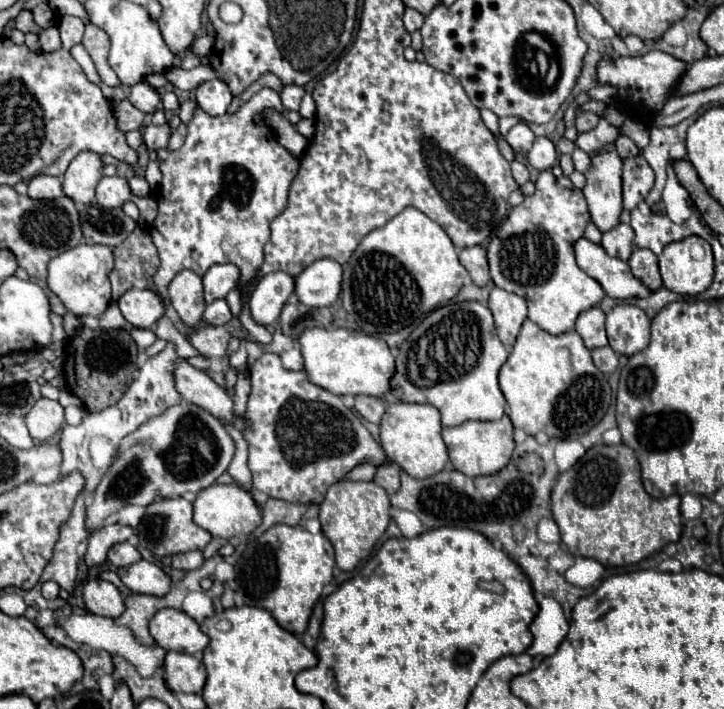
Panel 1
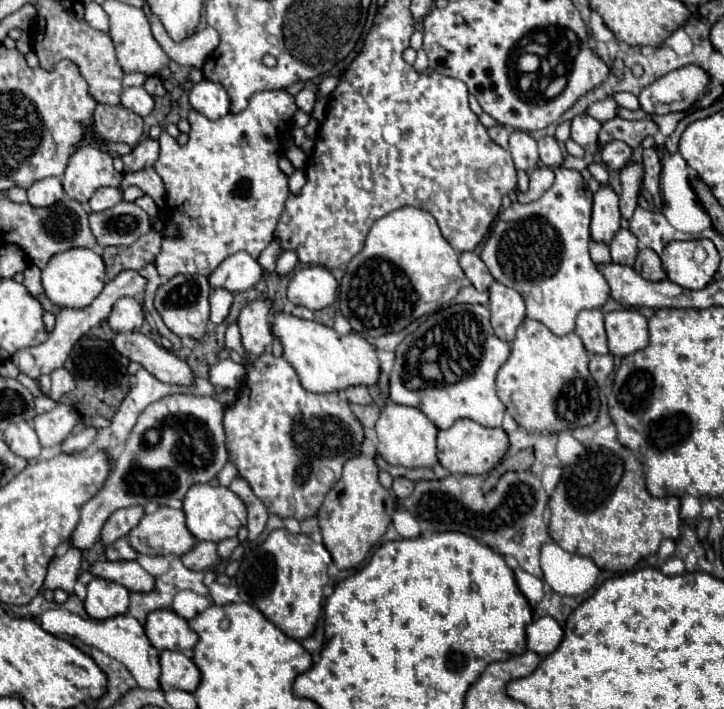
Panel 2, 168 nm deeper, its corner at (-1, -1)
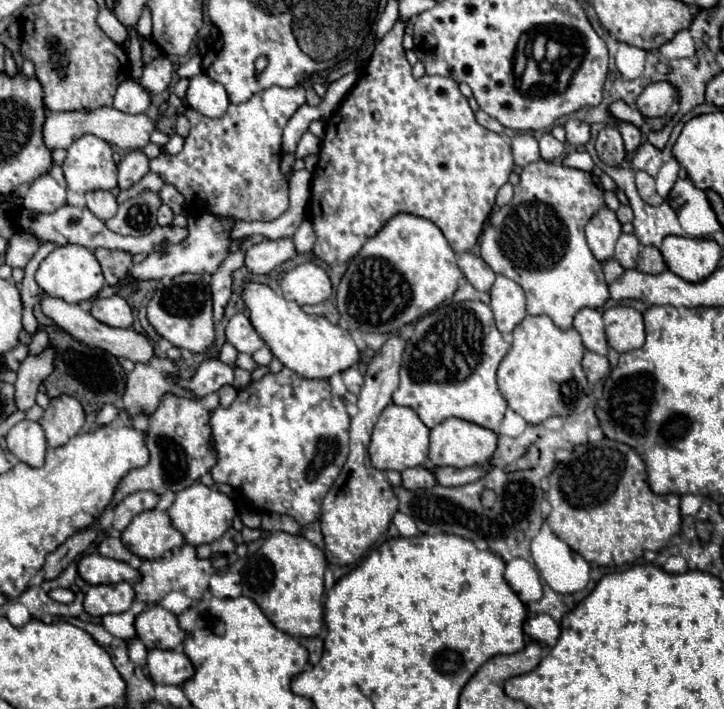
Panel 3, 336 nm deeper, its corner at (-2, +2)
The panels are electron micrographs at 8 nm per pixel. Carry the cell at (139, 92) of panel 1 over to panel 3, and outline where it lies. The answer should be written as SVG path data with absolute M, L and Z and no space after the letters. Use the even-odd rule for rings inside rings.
M126 79L126 81L120 83L120 87L118 87L116 95L114 95L112 107L122 111L122 113L130 113L130 115L146 113L146 109L150 107L150 97L144 91L144 87L140 87L132 79Z

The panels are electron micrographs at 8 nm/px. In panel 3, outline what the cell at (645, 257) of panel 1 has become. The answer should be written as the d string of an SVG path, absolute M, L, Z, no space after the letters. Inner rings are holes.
M642 247L636 269L642 273L662 273L666 269L662 253L656 247Z

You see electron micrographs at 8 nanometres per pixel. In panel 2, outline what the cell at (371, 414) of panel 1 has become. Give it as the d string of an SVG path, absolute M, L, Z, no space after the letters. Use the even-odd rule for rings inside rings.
M351 386L345 390L345 394L347 394L347 400L353 404L363 404L363 406L373 404L373 398L365 386Z

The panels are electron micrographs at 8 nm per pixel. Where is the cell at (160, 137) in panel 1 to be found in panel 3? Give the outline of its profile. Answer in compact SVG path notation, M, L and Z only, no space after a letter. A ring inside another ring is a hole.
M130 151L130 153L118 163L118 187L120 187L120 189L130 189L130 187L136 185L148 171L150 171L150 167L148 167L148 157L146 157L142 151Z

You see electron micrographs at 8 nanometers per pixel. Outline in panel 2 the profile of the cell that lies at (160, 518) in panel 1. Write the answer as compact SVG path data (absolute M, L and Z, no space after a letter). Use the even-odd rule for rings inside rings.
M161 506L155 514L145 514L137 528L129 532L131 546L149 556L181 556L193 550L197 540L185 524L185 512Z

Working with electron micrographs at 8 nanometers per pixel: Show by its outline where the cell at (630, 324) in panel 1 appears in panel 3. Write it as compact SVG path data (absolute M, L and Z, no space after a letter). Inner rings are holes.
M624 305L606 309L604 325L608 345L618 353L626 353L644 345L644 321L640 311Z

